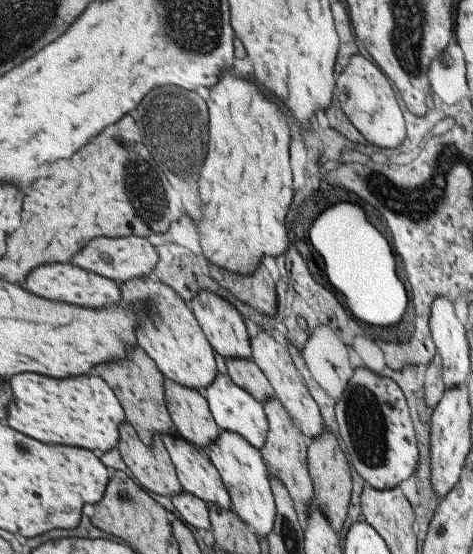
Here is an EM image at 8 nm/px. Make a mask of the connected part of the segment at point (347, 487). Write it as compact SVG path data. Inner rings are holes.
M322 430L322 433L319 433L314 441L309 441L307 469L309 473L314 473L314 485L318 485L318 493L313 493L311 505L317 505L327 520L330 521L334 531L338 531L346 519L352 481L350 481L350 473L348 473L350 465L348 465L347 457L338 447L338 441L330 430Z

